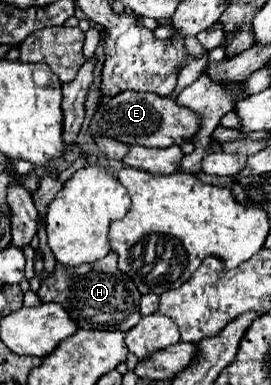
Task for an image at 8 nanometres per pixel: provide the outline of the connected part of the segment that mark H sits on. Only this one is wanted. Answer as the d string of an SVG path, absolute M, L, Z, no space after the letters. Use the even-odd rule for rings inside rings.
M111 251L105 259L95 261L93 265L79 265L79 269L61 269L61 265L57 265L57 273L49 275L47 279L41 281L41 289L39 289L39 299L43 303L59 303L65 307L65 311L73 317L73 321L79 325L79 329L101 329L101 331L129 331L131 327L135 327L141 319L139 313L139 305L137 301L141 299L135 283L119 271L117 267L117 255Z

